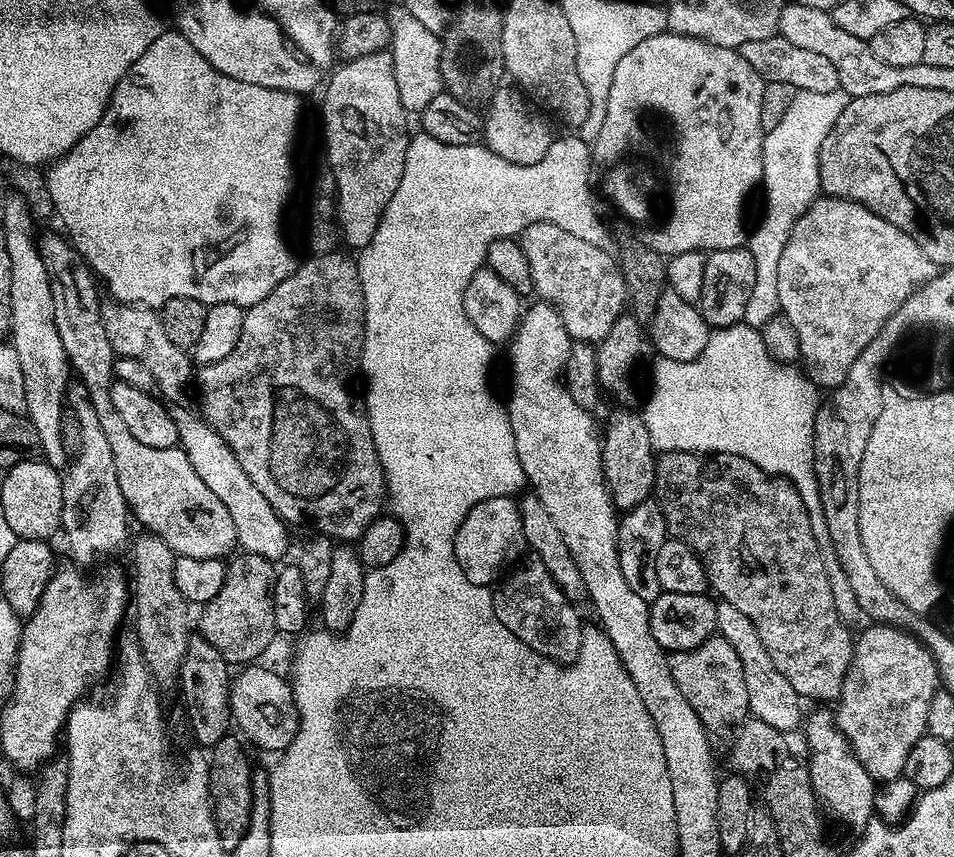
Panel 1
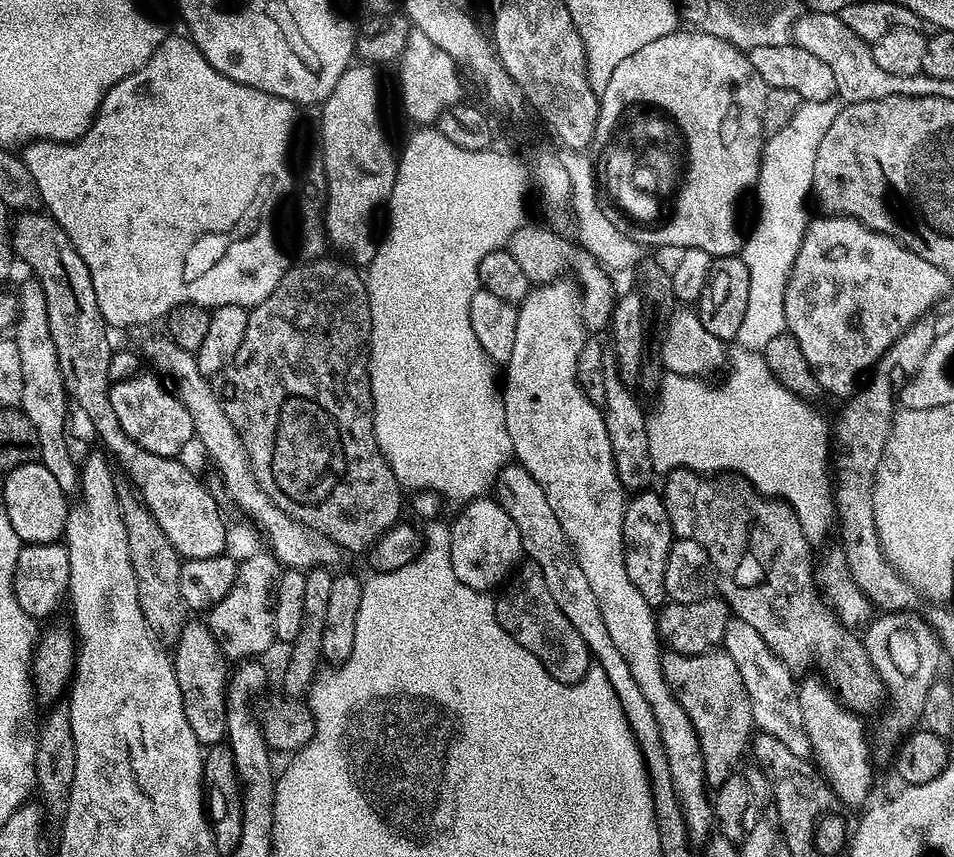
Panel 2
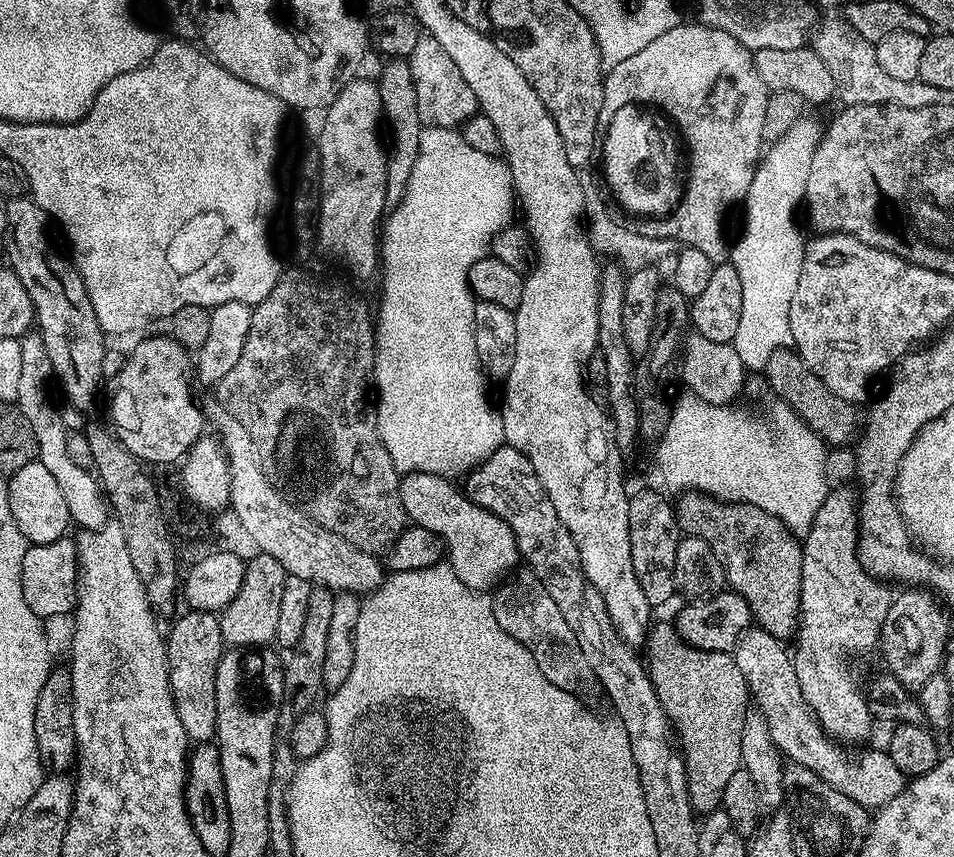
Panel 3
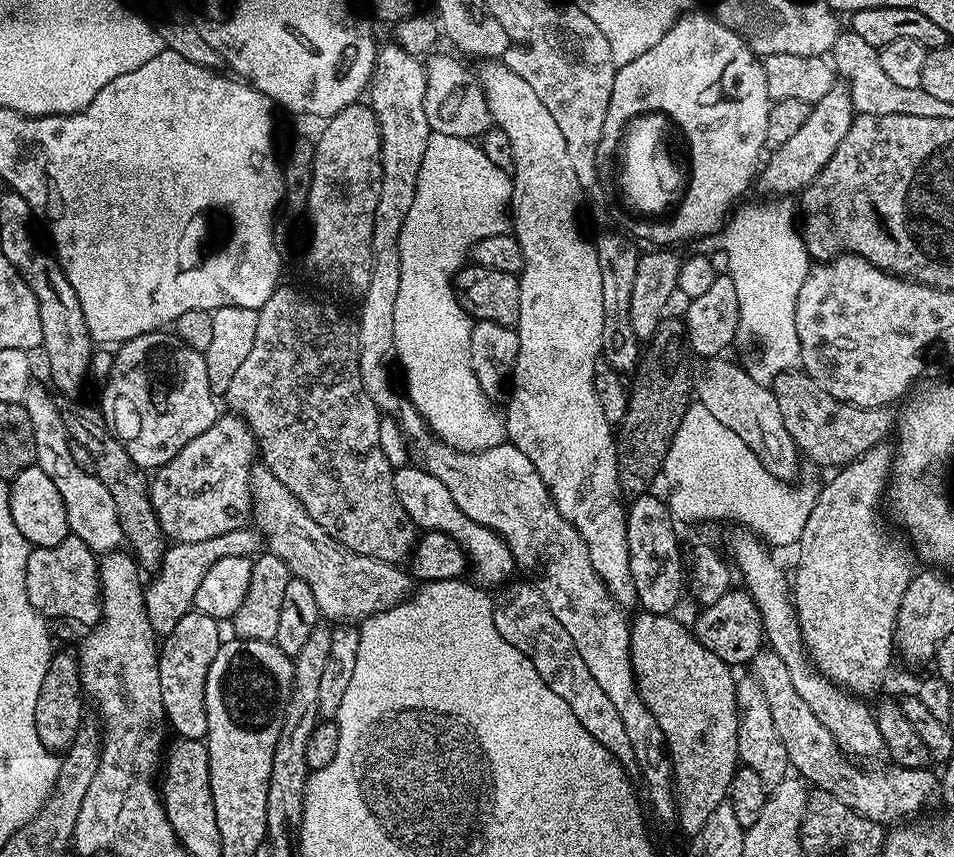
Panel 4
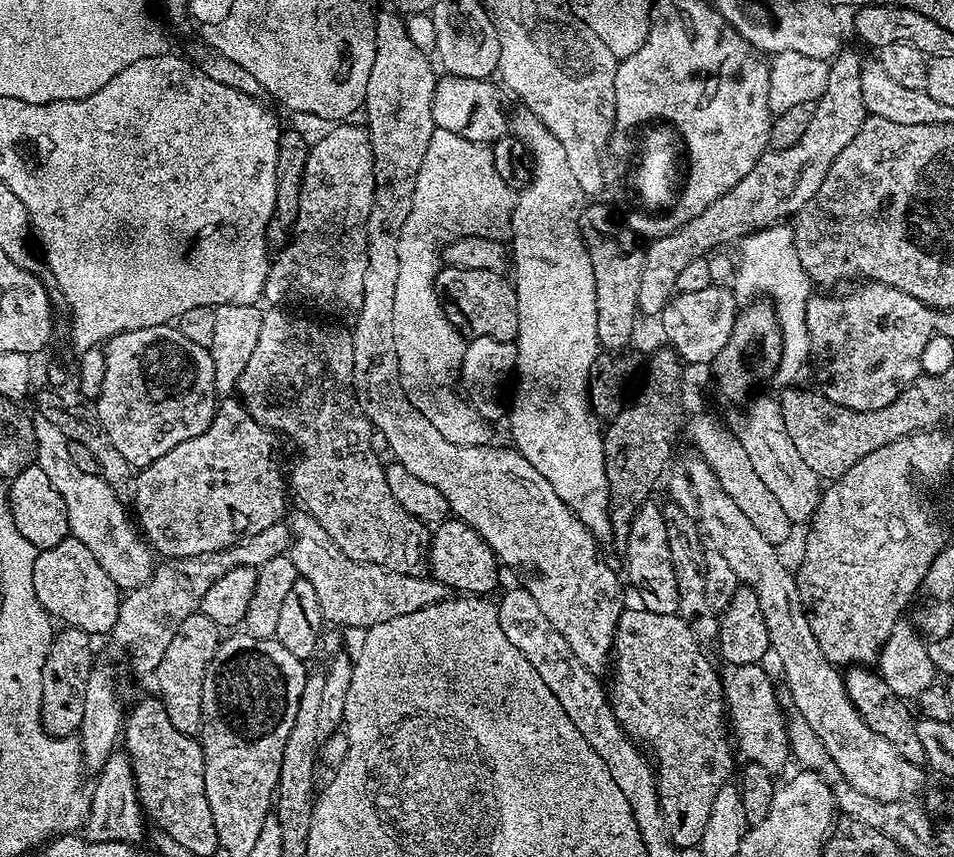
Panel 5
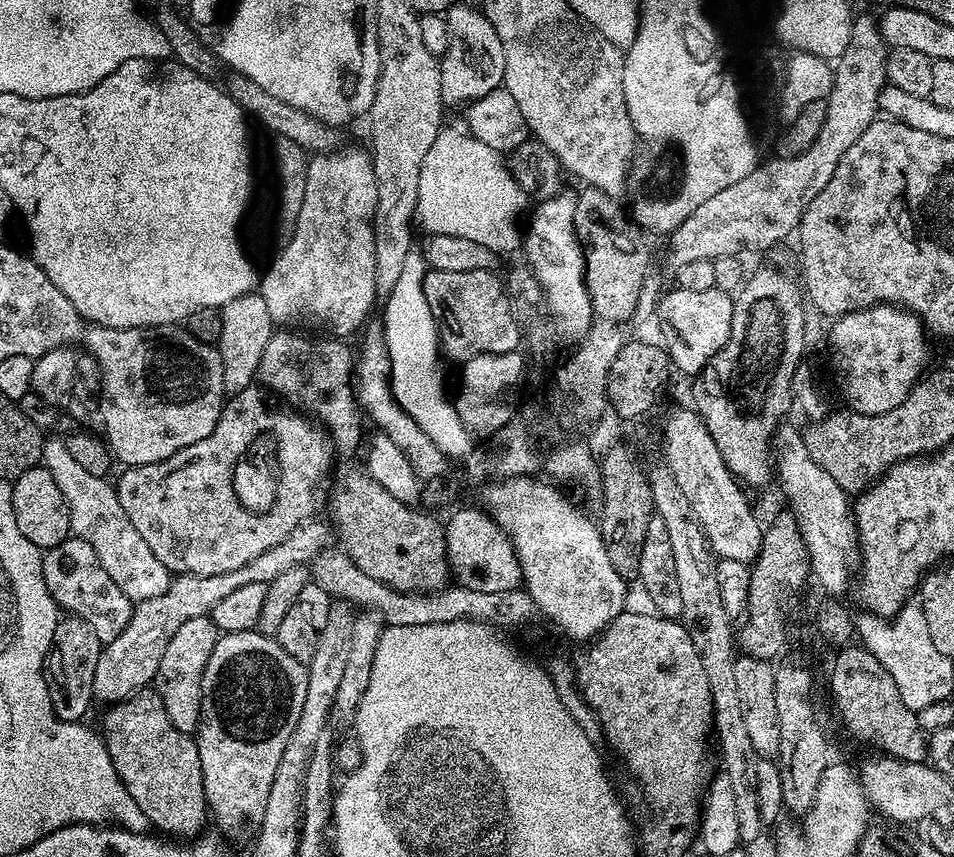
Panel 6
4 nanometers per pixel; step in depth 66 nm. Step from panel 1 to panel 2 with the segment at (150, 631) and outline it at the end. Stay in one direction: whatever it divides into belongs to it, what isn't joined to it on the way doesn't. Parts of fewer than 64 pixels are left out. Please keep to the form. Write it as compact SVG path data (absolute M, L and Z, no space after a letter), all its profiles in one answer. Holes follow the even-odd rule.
M117 483L116 494L120 497L120 511L124 514L126 542L130 546L130 562L134 566L138 602L142 606L142 614L161 641L174 642L182 634L186 623L182 590L178 590L178 574L182 558L174 550L170 538L166 538L162 526L154 522L154 514L150 514L150 510L131 483Z

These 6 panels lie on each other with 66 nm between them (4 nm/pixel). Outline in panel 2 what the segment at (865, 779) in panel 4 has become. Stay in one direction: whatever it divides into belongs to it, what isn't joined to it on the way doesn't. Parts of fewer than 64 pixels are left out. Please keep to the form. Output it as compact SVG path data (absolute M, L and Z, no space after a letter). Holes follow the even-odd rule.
M739 618L729 619L722 648L734 666L738 666L738 674L742 674L742 686L750 698L753 725L761 733L772 735L783 742L792 753L808 758L812 747L802 719L798 680L792 677L795 676L793 669L787 668L782 658L778 658L778 654L766 646L762 634L758 634L750 622Z

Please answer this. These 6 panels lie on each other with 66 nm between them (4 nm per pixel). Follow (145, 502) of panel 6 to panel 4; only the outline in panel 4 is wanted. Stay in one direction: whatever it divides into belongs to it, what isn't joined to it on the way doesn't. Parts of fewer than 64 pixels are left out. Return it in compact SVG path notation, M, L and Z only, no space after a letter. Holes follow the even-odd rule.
M217 415L210 430L202 430L194 442L186 442L186 446L182 446L170 462L155 469L151 477L148 499L152 501L152 512L169 541L201 542L249 523L252 465L258 456L258 441L241 416L227 415Z

